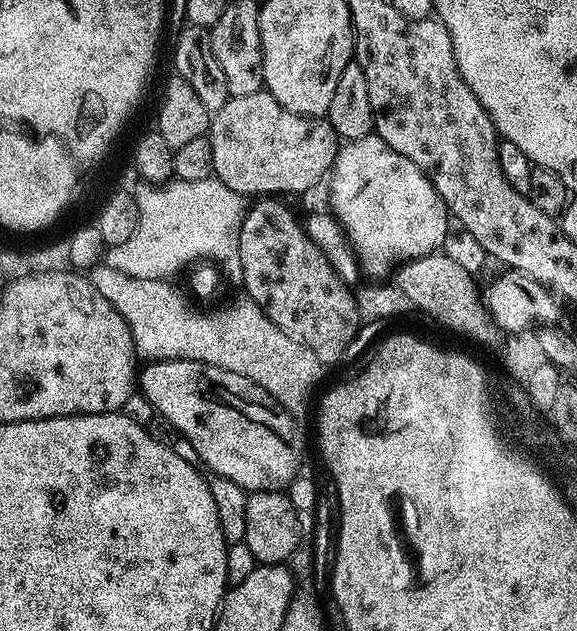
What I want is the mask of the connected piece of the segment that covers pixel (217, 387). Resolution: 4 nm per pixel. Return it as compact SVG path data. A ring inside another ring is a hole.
M152 361L145 365L148 366L138 373L139 392L141 389L145 399L192 444L205 470L212 469L208 471L215 476L234 479L248 493L287 490L305 464L304 433L300 430L303 428L258 383L246 379L246 375L203 365L201 361Z

